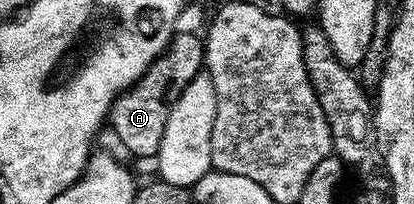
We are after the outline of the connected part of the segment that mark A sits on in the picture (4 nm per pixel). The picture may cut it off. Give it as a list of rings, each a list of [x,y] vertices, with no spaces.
[[[176,32],[171,38],[165,52],[156,59],[150,67],[145,71],[145,75],[139,81],[136,81],[130,89],[124,93],[118,94],[115,101],[111,104],[109,114],[109,129],[117,135],[117,139],[121,139],[121,143],[125,143],[128,154],[135,157],[151,157],[154,158],[158,154],[161,147],[161,135],[165,135],[165,123],[169,123],[169,111],[173,107],[173,103],[177,103],[177,99],[181,95],[181,91],[185,91],[185,87],[189,87],[197,74],[204,72],[205,69],[205,41],[202,36],[199,37],[195,33]]]

